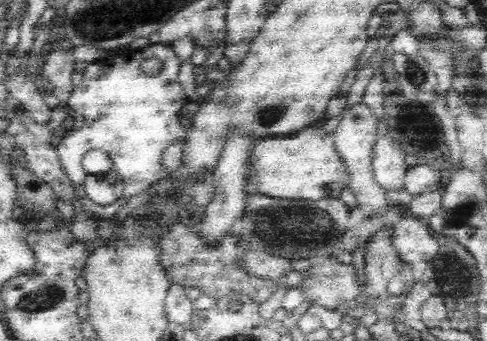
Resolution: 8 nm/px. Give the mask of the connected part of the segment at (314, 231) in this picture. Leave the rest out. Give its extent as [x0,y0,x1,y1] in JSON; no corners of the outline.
[233,194,351,264]

